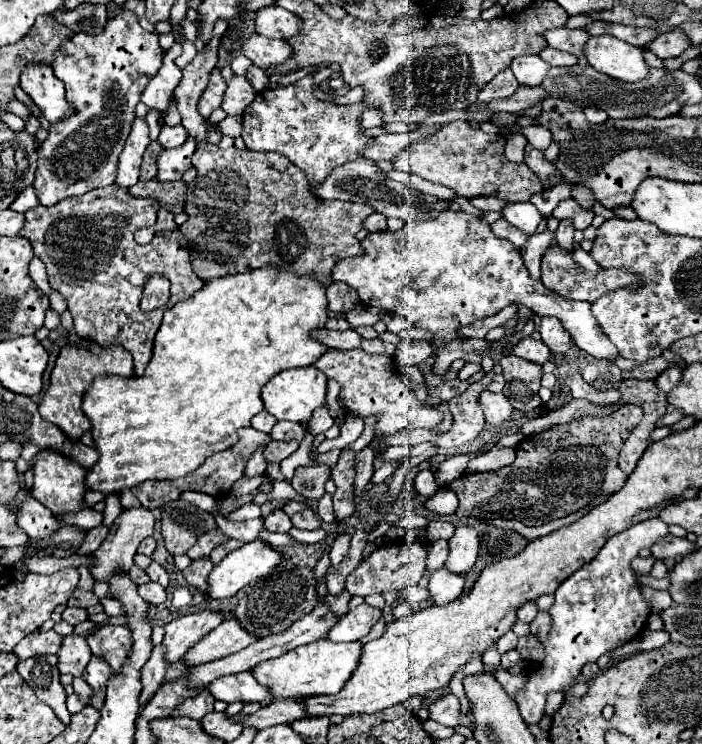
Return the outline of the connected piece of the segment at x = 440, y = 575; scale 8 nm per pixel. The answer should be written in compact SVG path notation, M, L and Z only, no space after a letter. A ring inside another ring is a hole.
M436 569L428 575L428 591L436 605L446 605L454 599L458 599L464 591L464 577L452 575L448 569Z

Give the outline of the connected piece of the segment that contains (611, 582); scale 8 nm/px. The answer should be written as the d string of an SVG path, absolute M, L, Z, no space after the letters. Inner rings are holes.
M646 519L614 537L610 537L606 541L606 545L598 551L598 555L586 563L584 567L580 567L576 573L572 573L554 593L554 603L550 607L550 615L552 615L552 629L548 633L548 639L542 643L544 647L544 661L540 663L526 663L526 685L516 693L514 701L520 709L520 715L524 719L526 725L530 723L538 723L544 715L544 703L546 703L546 693L548 691L564 691L568 689L580 675L582 667L588 661L596 661L600 655L604 655L608 649L612 649L614 645L626 643L630 639L634 639L642 629L644 623L650 615L650 607L648 603L642 599L640 587L638 587L638 579L630 567L632 559L638 557L638 551L642 547L652 547L658 539L662 539L664 535L668 535L668 525L662 523L660 519Z

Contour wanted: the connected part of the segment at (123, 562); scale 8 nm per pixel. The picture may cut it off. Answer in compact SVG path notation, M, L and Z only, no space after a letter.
M130 507L130 509L122 509L122 513L118 515L118 519L112 523L110 531L108 531L108 537L102 541L102 545L98 547L98 551L92 553L94 557L94 563L90 567L90 573L92 577L100 579L100 581L108 581L108 577L112 573L118 573L118 571L128 571L132 565L134 565L134 555L136 555L136 549L140 545L142 539L150 537L154 531L154 517L148 509L144 507Z

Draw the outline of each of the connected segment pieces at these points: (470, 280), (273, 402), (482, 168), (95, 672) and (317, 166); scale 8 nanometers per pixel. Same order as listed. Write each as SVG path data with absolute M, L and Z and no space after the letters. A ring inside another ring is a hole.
M446 209L436 219L406 223L398 233L392 231L368 233L366 239L362 239L362 247L366 249L366 257L350 257L338 261L332 269L332 281L342 281L348 287L352 287L358 293L360 301L368 307L382 307L388 313L398 313L416 327L432 331L436 347L456 339L458 327L490 317L500 309L504 309L506 305L518 303L530 307L540 317L552 315L560 319L564 329L572 335L574 343L588 355L606 361L612 361L618 355L618 351L614 351L614 345L606 339L606 335L598 327L598 321L590 311L590 303L562 299L560 295L546 291L546 287L540 281L530 279L520 251L510 241L498 239L492 233L490 225L474 215L468 215L464 211L454 213Z
M314 365L300 367L300 369L288 369L276 373L264 387L262 387L262 403L268 413L272 413L276 419L286 419L294 423L308 421L312 411L320 405L326 403L326 387L328 387L328 377L322 375Z
M452 121L430 139L408 143L402 153L392 159L392 167L418 175L430 183L444 185L468 199L492 195L504 201L528 201L534 193L544 191L538 175L526 163L510 163L504 157L502 135L486 135L480 129L472 129L468 121Z
M90 659L90 663L86 665L82 679L92 687L92 707L94 709L102 709L102 703L106 699L106 681L110 677L110 669L106 667L106 663L102 663L102 659Z
M315 71L302 77L300 81L284 89L266 89L256 95L256 99L242 113L242 139L250 151L276 151L288 157L296 167L300 167L310 183L326 179L326 175L350 161L362 157L362 147L368 137L360 135L358 117L364 111L360 103L354 105L334 105L318 101L313 95Z

